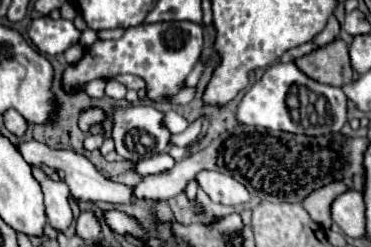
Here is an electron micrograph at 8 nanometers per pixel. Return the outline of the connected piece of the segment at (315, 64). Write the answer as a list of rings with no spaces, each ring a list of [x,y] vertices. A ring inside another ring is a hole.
[[[334,40],[330,46],[322,46],[312,54],[298,58],[294,64],[308,78],[330,86],[344,86],[354,78],[348,46],[344,40]]]

